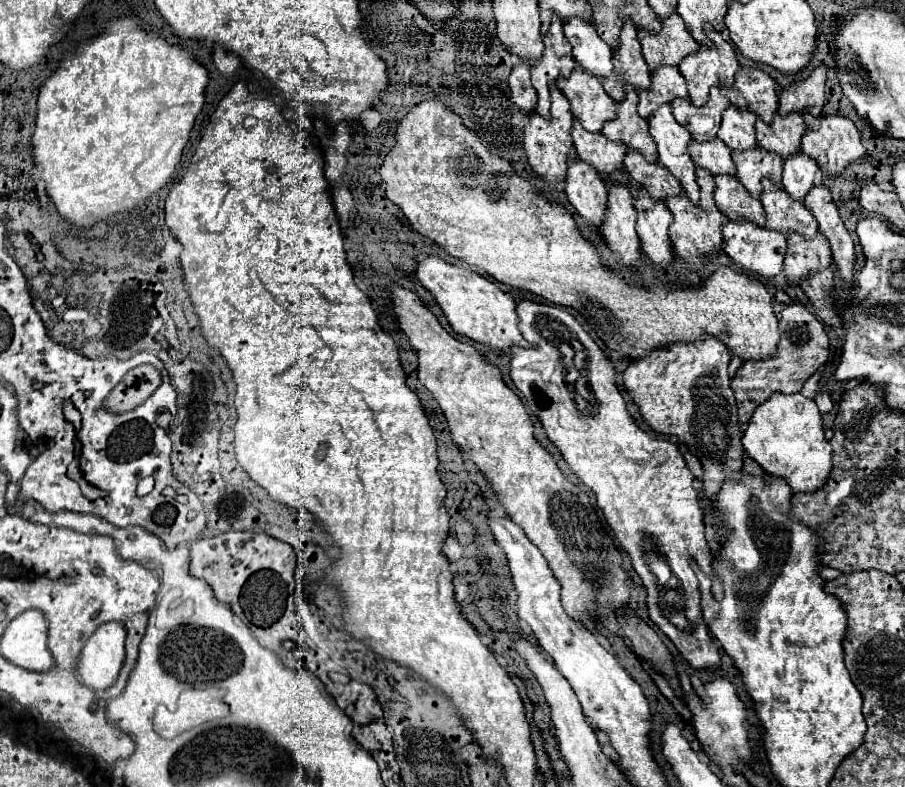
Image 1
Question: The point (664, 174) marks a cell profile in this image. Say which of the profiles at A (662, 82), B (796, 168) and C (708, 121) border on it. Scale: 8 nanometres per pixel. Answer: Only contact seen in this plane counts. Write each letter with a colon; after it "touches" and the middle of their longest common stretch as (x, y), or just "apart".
A: apart
B: apart
C: apart

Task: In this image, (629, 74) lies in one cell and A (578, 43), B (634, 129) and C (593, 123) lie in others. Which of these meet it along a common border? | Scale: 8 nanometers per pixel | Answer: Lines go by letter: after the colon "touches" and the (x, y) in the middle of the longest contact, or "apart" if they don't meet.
A: touches (612, 65)
B: touches (623, 90)
C: touches (606, 91)

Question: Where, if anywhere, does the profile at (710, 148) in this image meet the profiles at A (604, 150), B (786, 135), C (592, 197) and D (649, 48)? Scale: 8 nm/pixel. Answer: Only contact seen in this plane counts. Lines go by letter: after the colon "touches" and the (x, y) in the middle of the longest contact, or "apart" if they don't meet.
A: apart
B: apart
C: apart
D: apart

